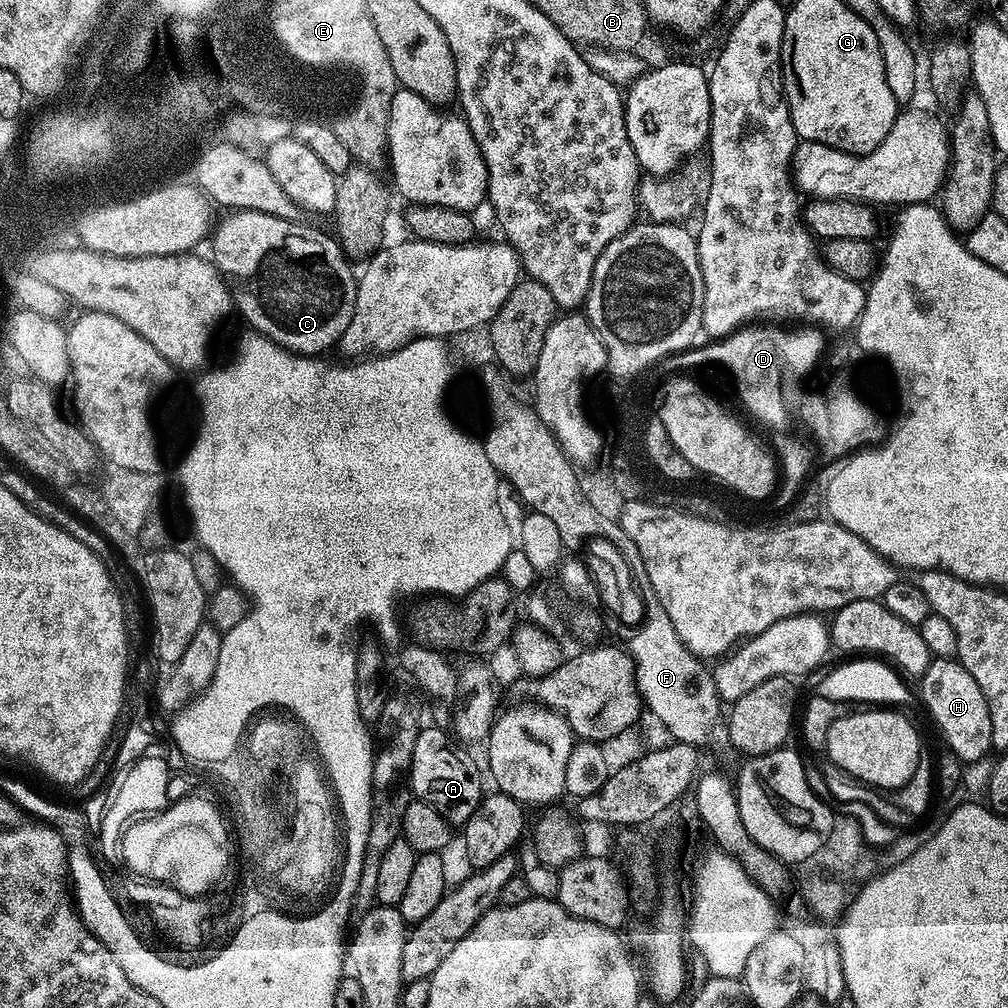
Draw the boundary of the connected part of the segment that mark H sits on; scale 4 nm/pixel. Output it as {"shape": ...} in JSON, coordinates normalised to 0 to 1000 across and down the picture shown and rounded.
{"shape":[[[929,653],[926,654],[925,658],[921,660],[920,665],[917,667],[917,670],[912,672],[911,679],[913,679],[913,687],[911,683],[911,690],[914,690],[917,693],[917,698],[921,701],[921,706],[925,709],[925,714],[927,717],[933,721],[933,726],[937,729],[937,734],[938,737],[939,745],[942,745],[955,756],[957,759],[964,758],[967,754],[972,754],[975,752],[979,746],[983,747],[985,745],[984,740],[984,721],[982,720],[982,704],[980,703],[980,697],[978,692],[974,688],[974,685],[970,685],[970,677],[966,677],[966,673],[962,673],[962,665],[958,665],[953,661],[952,656],[947,653]]]}

